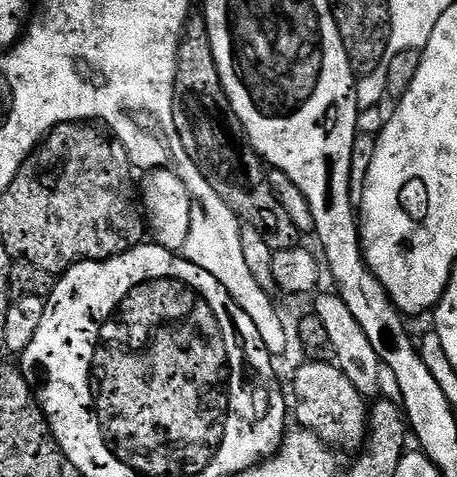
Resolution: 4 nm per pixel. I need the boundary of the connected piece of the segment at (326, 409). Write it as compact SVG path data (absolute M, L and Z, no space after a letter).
M303 362L303 365L295 372L295 381L291 388L295 391L293 396L293 420L296 420L300 429L306 430L320 436L325 443L332 446L344 444L347 448L364 447L369 431L369 404L368 401L359 393L357 386L345 378L345 374L339 369L338 364L332 362L322 364L321 362Z

